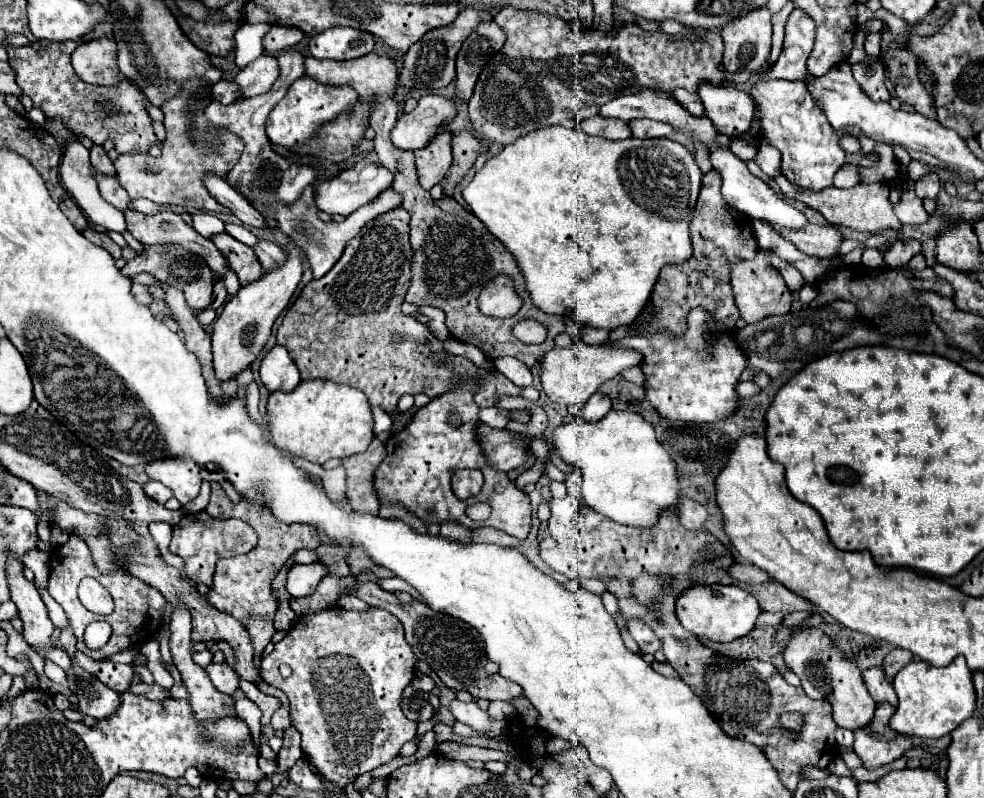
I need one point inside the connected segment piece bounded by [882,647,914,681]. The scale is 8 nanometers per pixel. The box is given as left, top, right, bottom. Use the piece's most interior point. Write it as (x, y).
(895, 660)

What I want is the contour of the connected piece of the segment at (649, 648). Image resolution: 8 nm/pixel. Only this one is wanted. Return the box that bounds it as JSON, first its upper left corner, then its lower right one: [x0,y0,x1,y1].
[628,617,662,655]

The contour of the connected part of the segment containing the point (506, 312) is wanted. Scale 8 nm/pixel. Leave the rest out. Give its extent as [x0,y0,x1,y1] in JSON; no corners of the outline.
[478,275,522,317]

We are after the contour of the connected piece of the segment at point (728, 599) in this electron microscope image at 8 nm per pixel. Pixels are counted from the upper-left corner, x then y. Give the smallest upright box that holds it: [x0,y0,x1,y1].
[676,585,760,643]

